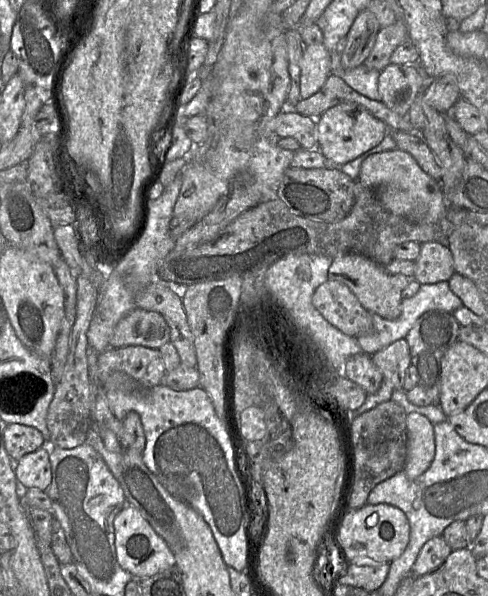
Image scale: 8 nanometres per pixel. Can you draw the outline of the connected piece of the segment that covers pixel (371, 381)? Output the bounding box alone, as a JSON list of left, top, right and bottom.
[339,353,383,394]

